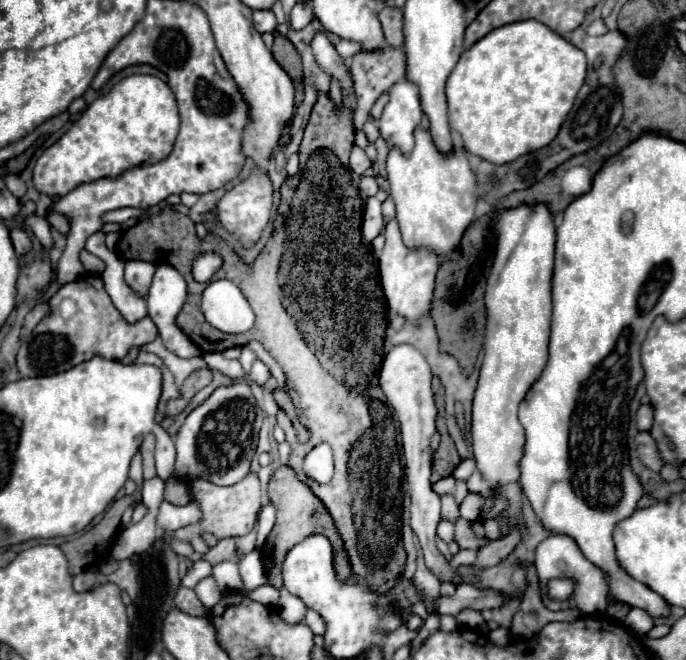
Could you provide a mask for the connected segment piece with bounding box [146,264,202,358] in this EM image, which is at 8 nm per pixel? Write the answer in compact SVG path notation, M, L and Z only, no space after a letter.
M160 264L156 268L156 274L154 274L154 280L152 280L152 286L150 286L150 292L146 296L146 304L148 304L148 316L152 318L152 322L158 326L158 332L164 340L164 346L174 352L176 356L180 358L194 358L194 356L200 356L202 352L188 340L188 336L184 336L180 332L180 328L176 326L176 316L178 312L182 310L182 306L186 304L186 298L188 298L188 284L184 280L184 276L170 264Z

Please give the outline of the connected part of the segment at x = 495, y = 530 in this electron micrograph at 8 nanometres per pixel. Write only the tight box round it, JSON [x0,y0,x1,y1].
[484,518,502,540]

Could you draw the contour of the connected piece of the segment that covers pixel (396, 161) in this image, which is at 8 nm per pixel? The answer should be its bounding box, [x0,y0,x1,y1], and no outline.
[388,126,476,256]

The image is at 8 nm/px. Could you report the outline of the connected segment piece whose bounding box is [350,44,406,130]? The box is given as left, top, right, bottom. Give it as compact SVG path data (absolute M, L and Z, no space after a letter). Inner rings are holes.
M382 46L376 50L362 50L356 56L352 56L352 66L350 66L350 74L354 80L354 92L356 92L356 112L354 112L354 126L356 130L360 130L364 126L364 122L368 120L370 108L374 106L374 102L378 100L380 94L384 94L386 90L390 90L392 84L396 84L398 80L406 78L406 52L404 48L394 48L394 46Z

